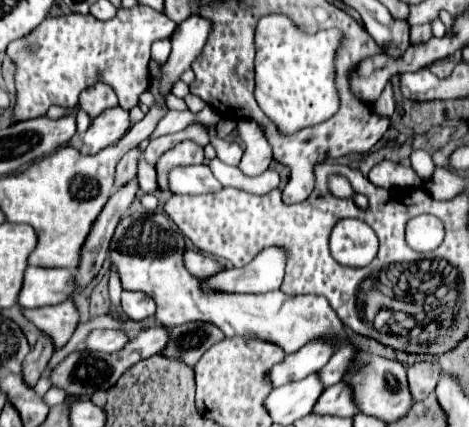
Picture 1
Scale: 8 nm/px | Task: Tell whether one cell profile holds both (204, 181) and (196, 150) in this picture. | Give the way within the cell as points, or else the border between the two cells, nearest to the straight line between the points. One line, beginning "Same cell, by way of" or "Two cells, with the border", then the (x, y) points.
Two cells, with the border (170, 191), (169, 173), (174, 168), (202, 165), (207, 163)

